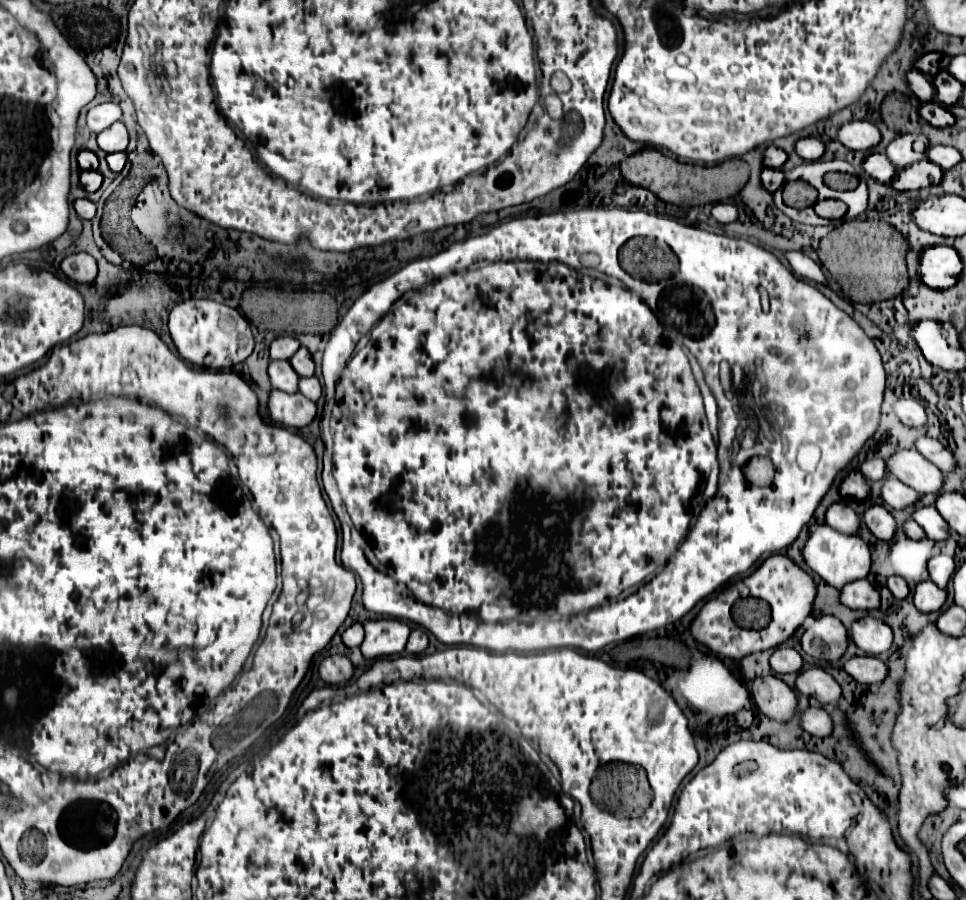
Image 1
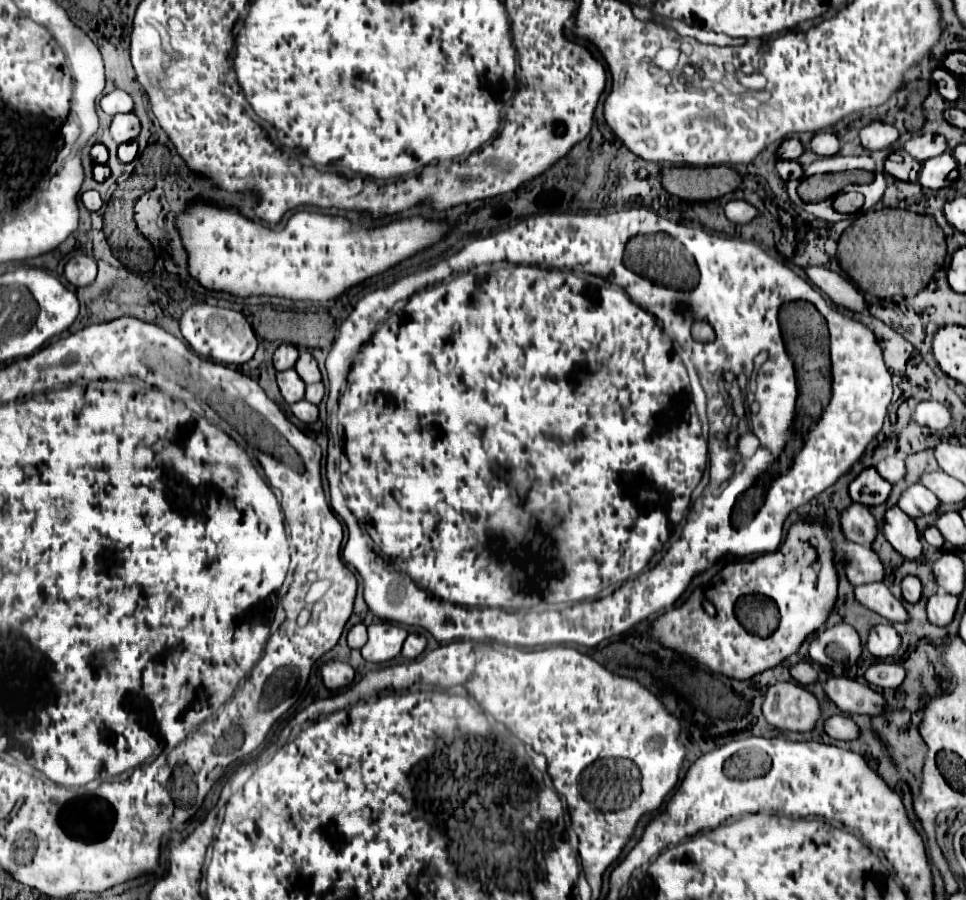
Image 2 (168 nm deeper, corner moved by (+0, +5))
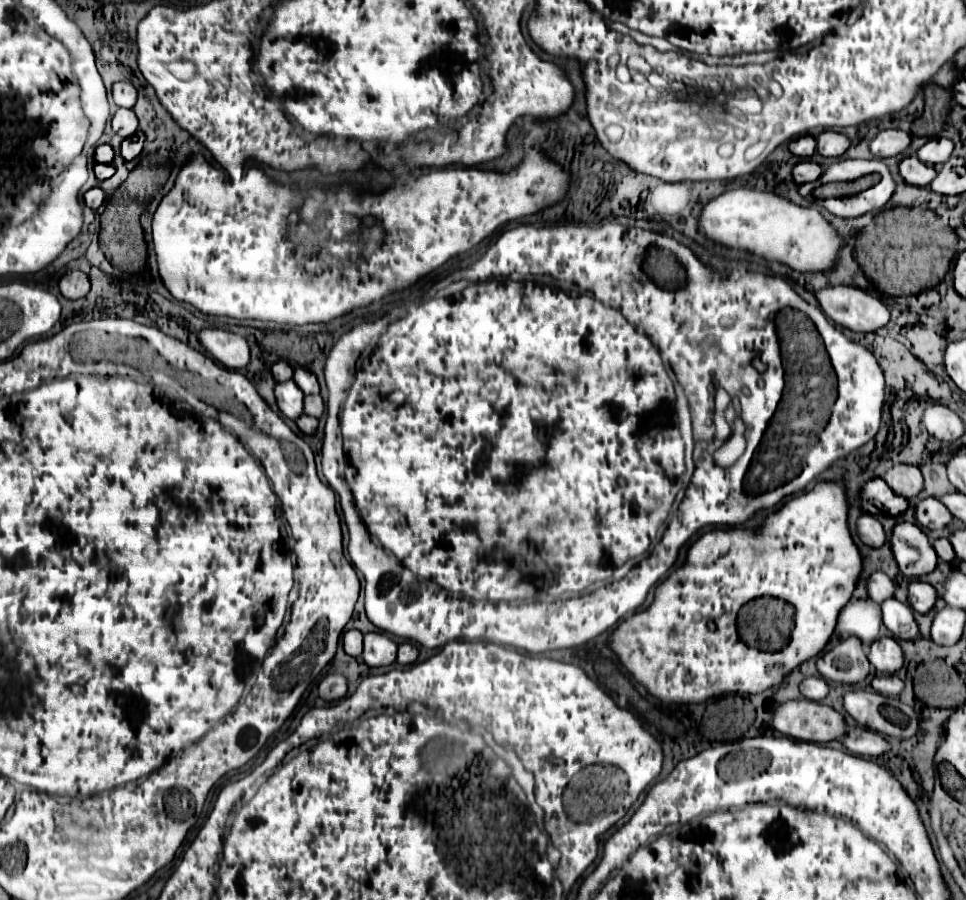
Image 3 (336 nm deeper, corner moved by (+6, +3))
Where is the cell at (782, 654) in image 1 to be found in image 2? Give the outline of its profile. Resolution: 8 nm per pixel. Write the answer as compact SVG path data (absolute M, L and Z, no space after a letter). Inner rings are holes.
M798 661L798 663L790 665L790 675L792 675L798 683L802 683L802 685L808 685L808 683L814 683L814 681L816 681L816 671L814 671L812 665L806 663L806 661Z

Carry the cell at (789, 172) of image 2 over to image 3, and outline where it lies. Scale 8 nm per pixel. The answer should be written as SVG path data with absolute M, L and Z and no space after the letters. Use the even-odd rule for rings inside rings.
M802 161L802 163L798 163L798 165L794 167L794 171L792 171L794 181L796 181L798 185L816 181L822 173L824 173L824 167L818 165L818 163L814 163L814 161Z

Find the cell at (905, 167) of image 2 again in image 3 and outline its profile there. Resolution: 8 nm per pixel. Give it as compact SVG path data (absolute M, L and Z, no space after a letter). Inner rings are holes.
M906 157L902 163L900 163L900 173L902 177L910 183L910 185L916 185L916 187L926 187L930 185L930 181L934 179L934 173L936 169L922 163L918 157Z

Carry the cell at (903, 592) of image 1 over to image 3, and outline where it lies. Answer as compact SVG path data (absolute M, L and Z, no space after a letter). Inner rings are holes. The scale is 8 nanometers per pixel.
M914 581L908 589L908 601L910 601L912 609L922 615L926 615L936 605L936 599L938 599L938 593L930 583Z

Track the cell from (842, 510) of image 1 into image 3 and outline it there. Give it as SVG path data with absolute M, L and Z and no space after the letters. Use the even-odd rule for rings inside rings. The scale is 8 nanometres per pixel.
M862 515L858 519L858 535L860 539L870 545L870 547L882 547L886 543L886 533L884 527L878 519L874 519L872 515Z

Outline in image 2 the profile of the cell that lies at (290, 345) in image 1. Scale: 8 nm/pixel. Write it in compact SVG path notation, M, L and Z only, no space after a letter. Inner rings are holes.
M284 343L284 345L280 345L274 351L274 367L278 371L284 371L288 367L294 367L296 359L298 359L298 349L294 345L290 345L290 343Z

